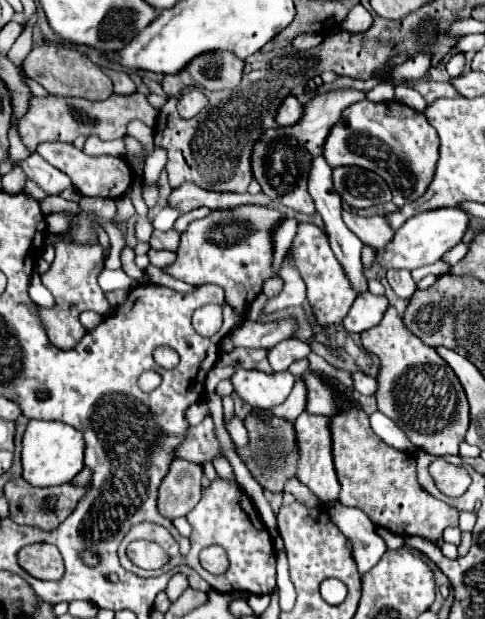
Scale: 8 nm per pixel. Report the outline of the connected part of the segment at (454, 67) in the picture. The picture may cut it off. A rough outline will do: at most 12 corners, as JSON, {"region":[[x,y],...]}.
{"region":[[463,54],[451,56],[447,62],[449,76],[461,76],[465,68]]}

